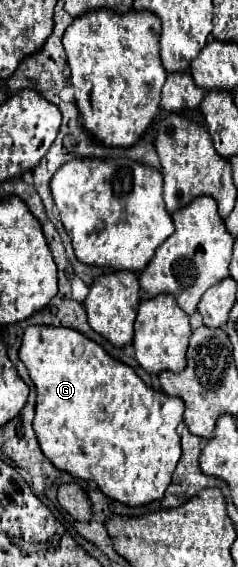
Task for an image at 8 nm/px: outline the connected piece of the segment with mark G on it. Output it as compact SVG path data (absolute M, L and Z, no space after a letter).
M46 325L28 327L18 357L26 365L38 395L34 417L36 439L42 453L56 469L68 471L84 481L94 481L106 497L130 507L140 507L164 497L172 471L180 459L180 437L176 427L182 421L184 403L178 397L150 389L132 367L112 359L100 345L72 329Z

